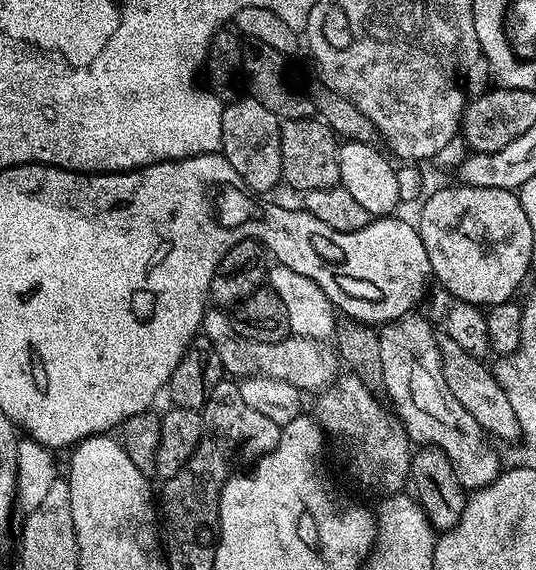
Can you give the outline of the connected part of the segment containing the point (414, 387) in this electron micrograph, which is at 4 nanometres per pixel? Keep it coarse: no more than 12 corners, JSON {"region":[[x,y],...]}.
{"region":[[435,326],[377,330],[384,393],[415,446],[463,490],[499,475],[480,423],[448,391]]}

